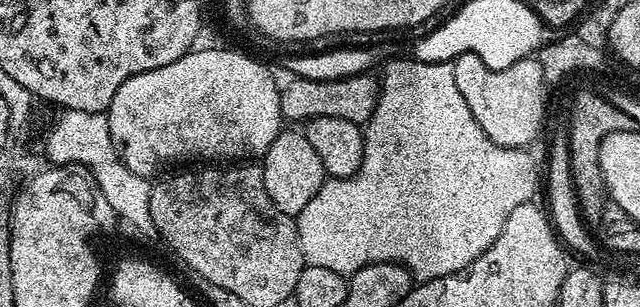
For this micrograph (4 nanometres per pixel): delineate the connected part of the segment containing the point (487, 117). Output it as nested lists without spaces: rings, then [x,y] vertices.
[[[464,53],[455,58],[452,64],[456,75],[456,88],[460,90],[460,95],[464,95],[468,111],[476,115],[476,123],[484,127],[484,135],[488,135],[492,143],[503,145],[505,149],[533,146],[538,132],[543,132],[548,116],[548,84],[538,60],[528,56],[503,69],[493,69],[485,65],[480,55]]]

